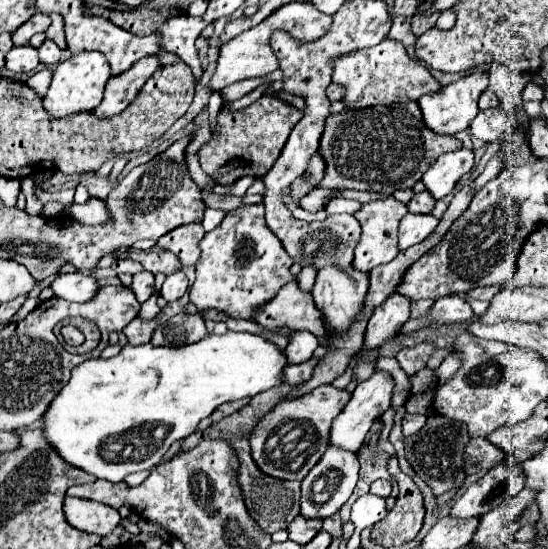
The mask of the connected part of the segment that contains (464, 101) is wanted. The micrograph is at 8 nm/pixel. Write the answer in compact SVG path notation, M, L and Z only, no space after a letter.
M477 73L477 75L471 75L471 77L461 77L459 81L443 87L441 93L421 97L419 109L423 113L425 125L439 135L455 135L459 131L465 131L469 127L469 123L473 121L473 117L479 113L477 101L479 101L479 95L487 89L487 83L489 83L489 75Z

